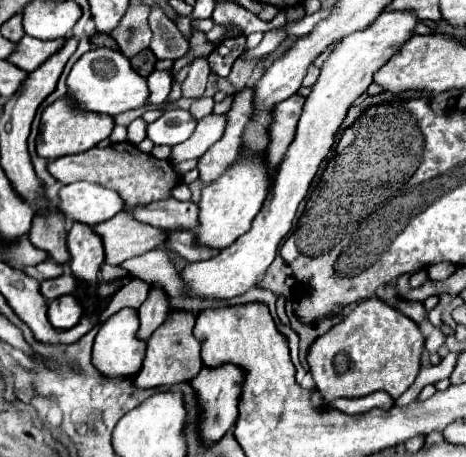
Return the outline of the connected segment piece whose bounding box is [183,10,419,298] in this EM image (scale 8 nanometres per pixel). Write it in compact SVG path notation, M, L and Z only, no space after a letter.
M395 10L395 12L383 12L373 26L369 26L363 32L349 34L347 38L339 40L329 58L325 60L321 68L321 76L317 84L311 88L311 94L307 96L307 102L303 106L303 114L297 126L297 136L291 142L285 158L275 170L273 186L271 186L271 198L265 200L263 210L253 218L251 228L233 242L233 246L227 246L219 252L219 256L207 260L207 262L193 262L183 270L183 280L187 282L191 294L207 296L207 298L233 298L249 290L257 276L263 274L269 264L275 260L281 240L289 234L293 226L293 218L297 214L297 208L301 200L307 196L309 186L313 178L319 172L321 162L329 156L337 132L353 106L353 102L367 92L369 84L373 82L373 74L389 62L401 46L415 34L415 26L419 24L419 18L413 10Z

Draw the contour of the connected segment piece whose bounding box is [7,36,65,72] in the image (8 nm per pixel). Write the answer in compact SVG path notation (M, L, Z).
M25 36L17 44L13 58L7 58L7 60L13 62L15 66L19 66L19 68L31 72L31 70L37 70L37 66L41 66L45 62L45 58L51 58L53 54L57 54L57 50L61 50L63 44L65 44L65 38L37 40L37 38Z

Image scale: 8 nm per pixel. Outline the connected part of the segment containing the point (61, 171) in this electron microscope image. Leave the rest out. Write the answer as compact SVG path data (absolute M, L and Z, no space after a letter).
M131 142L111 144L107 148L91 148L83 154L61 156L49 164L49 172L63 184L87 180L111 188L121 194L121 198L127 202L127 208L137 208L137 206L147 206L151 202L167 200L171 198L171 190L179 184L179 176L169 160L157 160L153 154L141 152Z

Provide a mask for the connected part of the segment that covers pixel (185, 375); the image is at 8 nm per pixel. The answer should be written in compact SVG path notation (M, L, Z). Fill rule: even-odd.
M171 310L165 322L153 332L147 340L147 356L143 360L141 372L135 376L135 386L139 388L155 388L169 386L183 380L193 380L197 372L203 368L201 360L201 342L193 336L195 314L189 310Z

